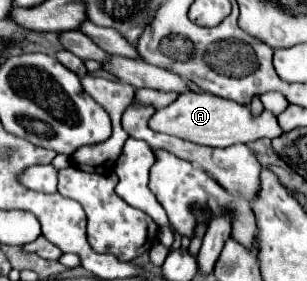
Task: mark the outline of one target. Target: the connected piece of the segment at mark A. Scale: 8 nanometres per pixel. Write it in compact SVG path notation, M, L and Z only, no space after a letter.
M193 91L179 95L175 103L155 111L155 115L151 117L151 129L167 135L175 135L199 145L211 145L211 147L229 147L233 143L249 143L261 137L273 139L283 133L275 115L269 111L263 111L261 115L253 117L249 107L245 105L239 105L235 101L229 101L211 93L193 93Z

